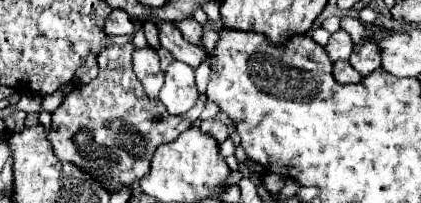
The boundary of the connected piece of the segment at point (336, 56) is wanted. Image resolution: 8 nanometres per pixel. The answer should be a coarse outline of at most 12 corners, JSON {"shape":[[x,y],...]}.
{"shape":[[341,29],[331,35],[325,51],[329,59],[347,61],[351,37]]}

